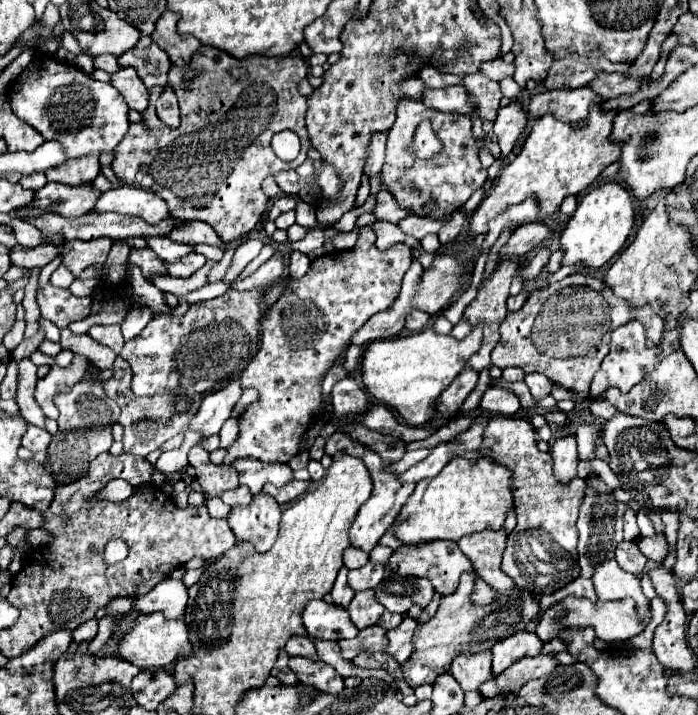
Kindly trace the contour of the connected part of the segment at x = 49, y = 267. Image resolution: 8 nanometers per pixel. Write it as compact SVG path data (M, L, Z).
M57 257L57 259L53 259L51 263L47 263L43 269L41 269L41 275L39 275L39 289L49 281L49 277L51 277L51 273L57 269L61 265L61 259Z

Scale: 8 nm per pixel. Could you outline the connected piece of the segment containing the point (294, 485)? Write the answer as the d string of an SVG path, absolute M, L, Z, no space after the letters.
M293 479L293 481L289 481L289 483L283 485L283 487L275 487L275 485L267 483L267 485L263 487L263 491L269 493L279 505L283 505L283 503L289 503L289 501L297 499L301 493L307 491L307 487L309 487L309 481L295 481L295 479Z

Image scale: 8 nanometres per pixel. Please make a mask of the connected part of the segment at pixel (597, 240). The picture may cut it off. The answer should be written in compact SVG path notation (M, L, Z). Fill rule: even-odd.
M601 181L589 189L577 211L571 215L565 231L561 233L561 249L565 251L563 265L581 261L587 267L603 267L615 253L619 253L633 229L635 209L629 191L617 181Z

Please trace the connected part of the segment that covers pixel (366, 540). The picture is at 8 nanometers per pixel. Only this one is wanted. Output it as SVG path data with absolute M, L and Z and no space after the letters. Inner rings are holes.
M337 431L337 433L333 433L333 435L327 439L327 443L325 443L325 453L327 453L327 455L333 455L333 453L337 453L339 449L343 449L343 451L355 455L355 457L361 457L361 459L365 461L367 469L371 469L371 477L373 477L373 481L375 481L375 497L369 497L369 499L363 503L363 509L359 509L359 517L355 517L355 525L351 527L351 545L353 545L353 547L359 547L359 549L363 549L363 551L371 551L371 549L377 545L377 541L381 539L381 535L389 529L391 521L395 521L395 517L397 517L403 501L407 501L407 497L413 493L415 483L401 483L401 481L399 481L399 475L389 473L389 471L385 469L385 465L383 465L383 461L381 461L381 457L379 457L377 451L373 451L369 445L363 445L363 443L359 443L359 441L351 441L349 435Z

